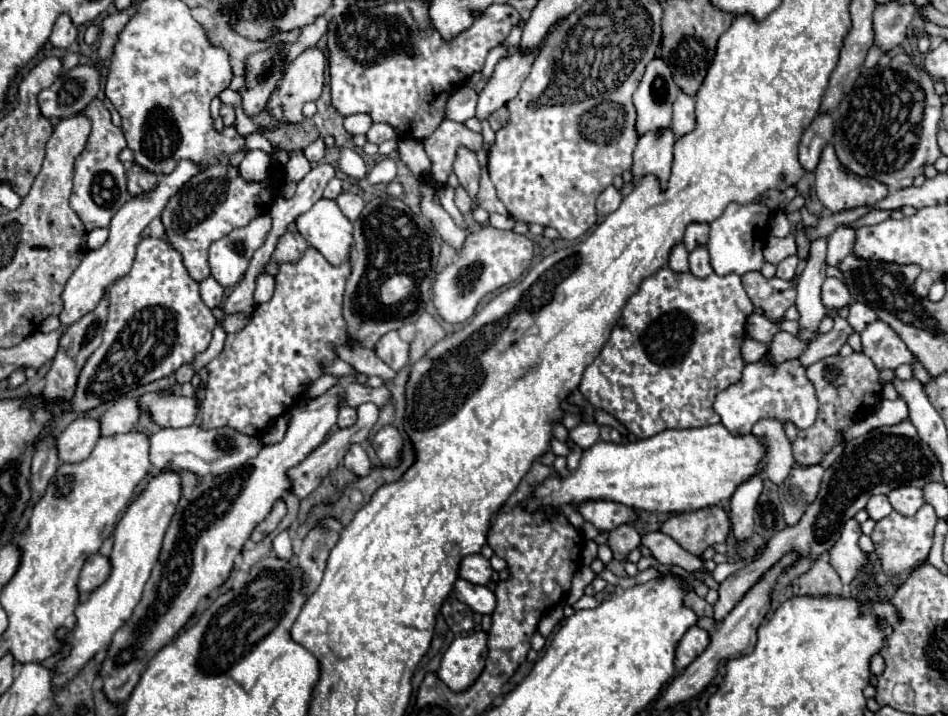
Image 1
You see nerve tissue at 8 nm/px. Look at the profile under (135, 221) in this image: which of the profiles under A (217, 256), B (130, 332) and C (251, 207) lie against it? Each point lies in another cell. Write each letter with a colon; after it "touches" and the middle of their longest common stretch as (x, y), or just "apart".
A: apart
B: touches (130, 267)
C: touches (178, 190)

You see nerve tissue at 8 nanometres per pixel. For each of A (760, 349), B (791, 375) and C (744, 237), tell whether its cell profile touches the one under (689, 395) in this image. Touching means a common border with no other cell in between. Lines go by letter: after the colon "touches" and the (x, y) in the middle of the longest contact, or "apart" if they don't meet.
A: touches (741, 352)
B: touches (723, 390)
C: touches (726, 274)

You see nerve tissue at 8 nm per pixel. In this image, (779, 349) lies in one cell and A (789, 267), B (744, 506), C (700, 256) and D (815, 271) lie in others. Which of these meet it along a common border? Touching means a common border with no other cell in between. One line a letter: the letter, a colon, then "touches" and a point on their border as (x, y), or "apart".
A: apart
B: apart
C: apart
D: touches (800, 339)

